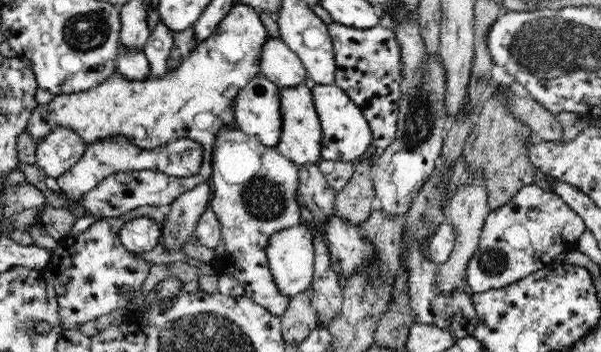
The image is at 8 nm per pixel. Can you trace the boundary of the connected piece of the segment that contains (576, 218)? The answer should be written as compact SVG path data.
M531 184L521 189L507 201L505 205L493 209L487 215L479 239L477 251L469 259L466 270L466 284L469 284L474 292L483 292L491 288L502 288L520 281L525 277L550 267L557 255L576 246L576 241L585 233L584 219L571 209L559 194L553 191L545 191L541 187Z

